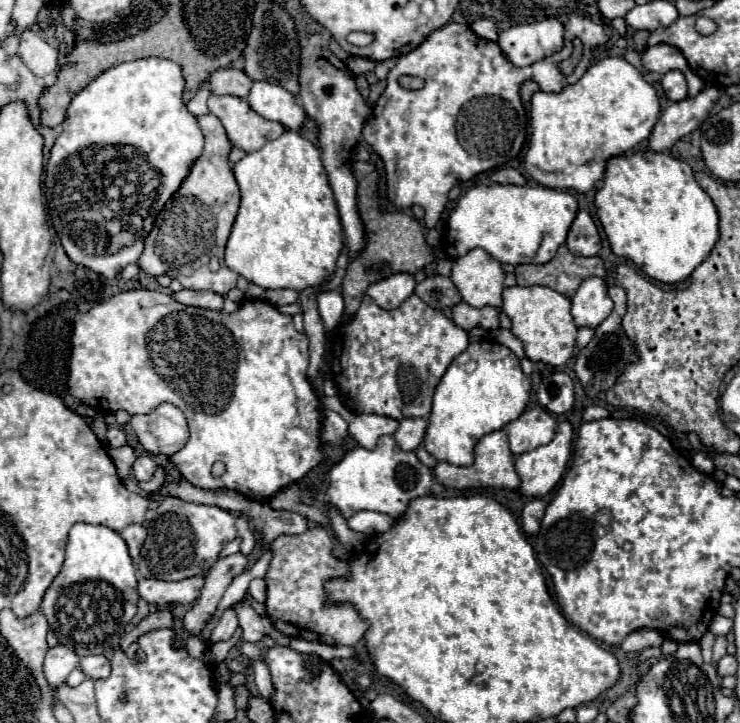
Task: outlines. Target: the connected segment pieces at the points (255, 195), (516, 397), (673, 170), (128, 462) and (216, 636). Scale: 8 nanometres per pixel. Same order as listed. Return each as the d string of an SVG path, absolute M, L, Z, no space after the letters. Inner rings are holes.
M283 132L277 140L269 140L261 150L247 154L233 164L233 172L241 190L241 206L225 248L225 264L249 282L267 290L305 290L307 286L321 286L335 270L335 262L343 248L343 226L321 164L321 152L315 144L297 132Z
M475 342L469 344L469 348L457 356L451 366L447 368L445 376L435 388L433 394L433 410L429 416L429 428L423 440L423 446L427 448L429 454L433 454L437 460L451 462L453 466L471 466L471 454L475 452L475 442L483 438L483 434L489 434L491 430L501 430L515 418L523 414L529 402L529 392L531 392L531 376L523 374L519 366L519 358L505 346L497 342ZM475 364L475 370L469 366Z
M665 152L611 158L595 206L611 250L633 260L649 278L665 284L685 282L719 240L719 214L713 200L697 184L689 164Z
M125 444L125 446L119 446L119 448L107 448L107 454L113 458L113 462L115 462L115 466L117 466L117 474L119 474L119 478L121 480L127 480L129 478L129 474L131 474L131 468L133 468L133 464L135 464L135 452L133 452L133 448L129 446L129 444Z
M233 608L225 610L225 614L223 614L221 622L217 624L217 628L215 628L215 630L213 630L213 634L211 634L211 640L213 640L213 642L229 640L229 638L235 634L237 626L239 626L239 620L235 618L235 610L233 610Z

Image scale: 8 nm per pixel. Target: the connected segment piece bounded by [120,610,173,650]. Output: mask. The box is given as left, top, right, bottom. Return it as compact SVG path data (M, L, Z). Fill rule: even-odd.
M155 610L155 612L149 612L131 632L125 632L125 636L121 638L120 647L123 650L127 650L145 632L159 630L159 628L171 628L171 626L173 626L173 614L171 614L171 610Z

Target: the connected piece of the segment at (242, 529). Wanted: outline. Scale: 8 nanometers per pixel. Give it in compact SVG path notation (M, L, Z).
M239 514L237 520L235 520L235 526L237 526L237 532L239 532L241 540L243 540L241 552L243 552L243 554L249 554L249 552L253 550L253 546L255 546L255 536L253 536L249 524L247 524L247 518L245 518L243 514Z

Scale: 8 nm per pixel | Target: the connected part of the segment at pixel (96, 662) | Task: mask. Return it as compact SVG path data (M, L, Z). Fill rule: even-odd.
M87 656L81 658L81 670L87 674L87 678L107 678L111 674L111 664L105 656Z

